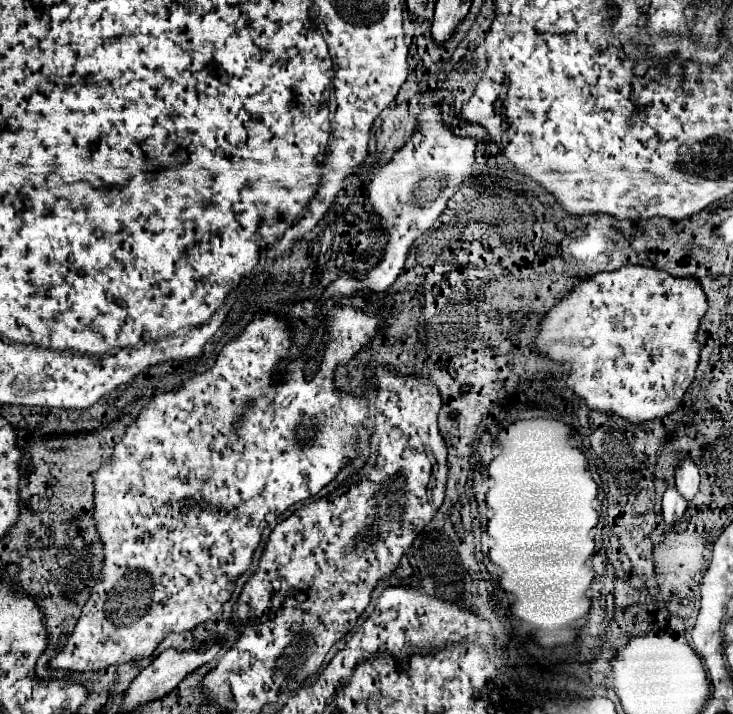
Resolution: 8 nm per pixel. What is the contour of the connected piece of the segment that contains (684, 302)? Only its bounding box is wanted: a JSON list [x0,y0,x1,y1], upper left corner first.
[536,266,708,424]

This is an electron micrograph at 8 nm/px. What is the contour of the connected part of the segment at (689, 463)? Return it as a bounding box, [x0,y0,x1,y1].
[676,458,700,500]

